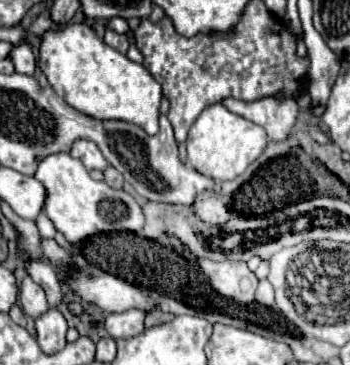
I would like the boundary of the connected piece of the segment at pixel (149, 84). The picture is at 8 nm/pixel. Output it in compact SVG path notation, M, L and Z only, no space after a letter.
M69 22L61 28L47 30L41 36L39 46L39 60L37 60L41 72L47 76L51 88L75 110L99 118L99 120L125 120L141 126L147 134L155 134L159 130L159 104L161 104L161 86L155 82L155 78L145 70L143 64L131 62L127 56L117 52L115 48L107 46L91 26L85 22Z

